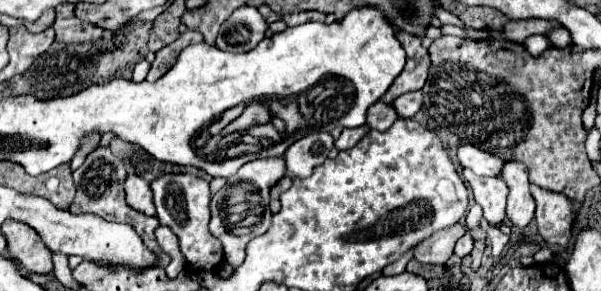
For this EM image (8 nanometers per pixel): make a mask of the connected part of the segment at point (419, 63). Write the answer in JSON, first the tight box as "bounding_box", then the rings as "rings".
{"bounding_box":[383,31,431,103],"rings":[[[395,31],[395,37],[403,45],[403,49],[407,51],[407,65],[405,65],[403,73],[399,75],[399,79],[395,79],[395,83],[389,87],[387,95],[383,95],[385,103],[393,103],[393,99],[401,97],[403,93],[411,93],[411,91],[421,89],[427,81],[429,67],[431,67],[429,53],[421,45],[419,37],[409,35],[405,31]]]}

